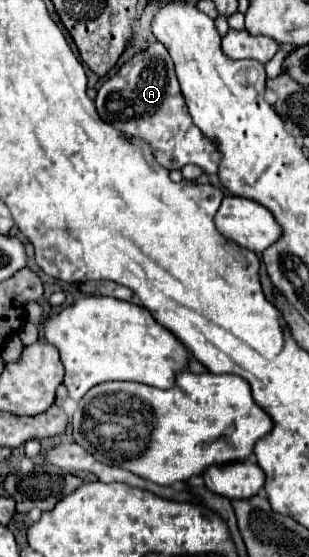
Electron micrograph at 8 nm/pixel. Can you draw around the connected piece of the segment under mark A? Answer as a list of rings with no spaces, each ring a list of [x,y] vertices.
[[[159,41],[133,55],[109,81],[105,81],[97,93],[95,105],[105,123],[123,131],[131,139],[139,137],[147,141],[161,167],[181,169],[183,165],[193,163],[201,167],[203,173],[217,173],[221,155],[217,147],[211,141],[205,141],[205,135],[193,125],[175,75],[175,65],[169,51]]]

